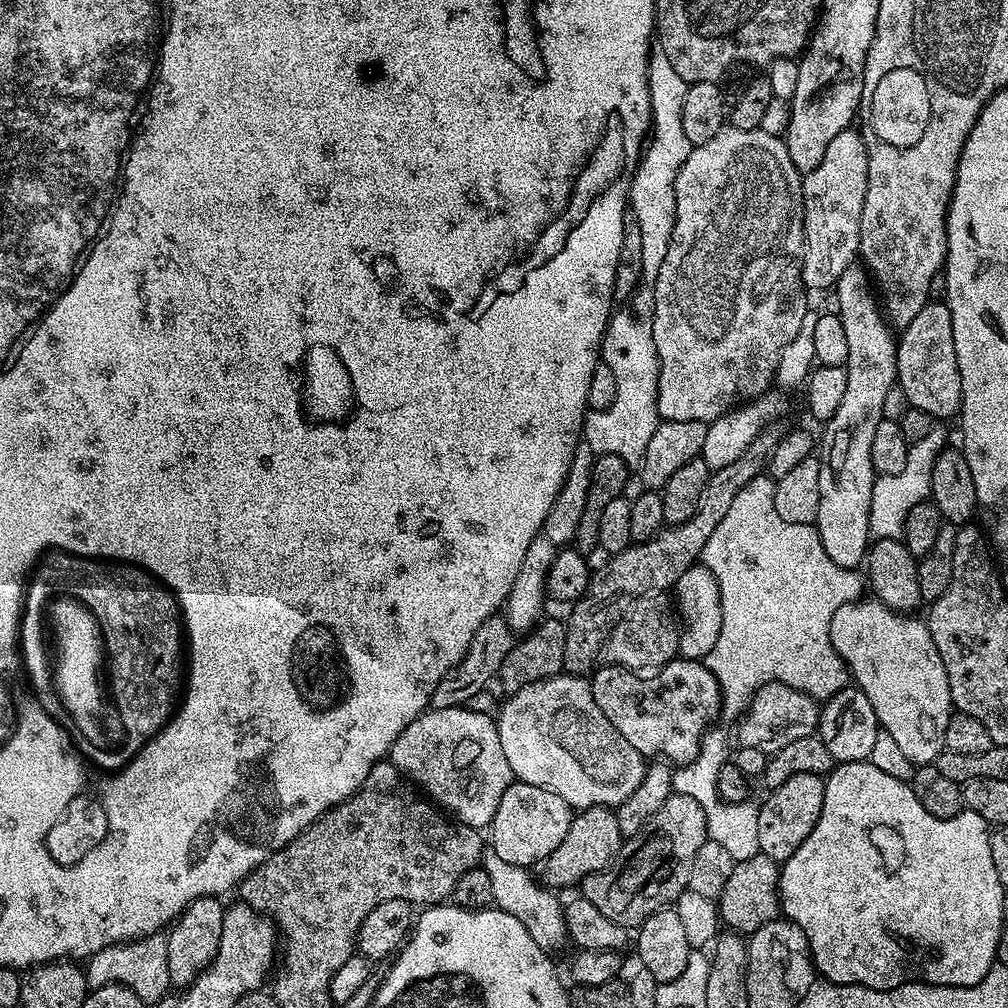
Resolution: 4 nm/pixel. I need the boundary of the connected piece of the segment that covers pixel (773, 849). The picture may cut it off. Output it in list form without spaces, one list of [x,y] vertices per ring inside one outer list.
[[[794,774],[782,782],[782,786],[771,789],[767,793],[764,804],[759,805],[758,814],[758,846],[760,855],[771,860],[783,862],[810,838],[810,830],[818,822],[822,814],[822,798],[824,797],[824,776],[818,774]]]

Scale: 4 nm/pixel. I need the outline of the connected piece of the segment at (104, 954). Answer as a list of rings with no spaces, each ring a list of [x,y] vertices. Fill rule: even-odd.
[[[163,931],[152,932],[141,936],[139,940],[126,940],[123,944],[111,944],[98,954],[87,957],[84,977],[88,979],[89,989],[124,984],[134,990],[134,994],[143,1000],[145,1005],[159,1005],[160,1000],[169,995],[173,987],[170,978],[170,965],[166,959],[167,935]]]

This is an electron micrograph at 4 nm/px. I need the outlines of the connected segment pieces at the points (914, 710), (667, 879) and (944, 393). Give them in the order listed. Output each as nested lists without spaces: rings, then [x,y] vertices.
[[[861,598],[854,604],[844,604],[834,610],[830,622],[830,642],[844,659],[855,687],[861,688],[866,698],[870,698],[870,706],[874,706],[881,729],[896,739],[902,754],[910,758],[913,766],[928,766],[945,751],[946,722],[950,722],[954,709],[946,666],[942,666],[942,654],[938,654],[938,646],[934,646],[927,623],[912,616],[915,615],[888,608],[875,598]]]
[[[673,792],[662,802],[662,810],[658,810],[638,834],[625,839],[609,868],[586,877],[582,882],[583,899],[594,902],[610,922],[635,929],[659,908],[675,905],[676,899],[687,889],[694,854],[698,854],[698,846],[707,839],[702,806],[698,806],[694,798],[686,798],[686,794]]]
[[[947,303],[922,306],[911,322],[899,333],[896,346],[896,378],[909,405],[934,418],[955,417],[962,402],[962,378],[954,354],[954,322],[950,322]]]

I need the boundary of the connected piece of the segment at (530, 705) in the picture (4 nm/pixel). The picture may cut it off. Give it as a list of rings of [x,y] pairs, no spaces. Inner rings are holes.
[[[561,674],[539,680],[507,699],[495,722],[506,762],[519,783],[551,790],[574,810],[595,804],[615,806],[638,790],[646,757],[610,726],[610,718],[598,710],[591,683],[583,675]]]

